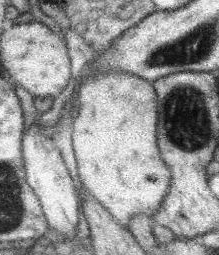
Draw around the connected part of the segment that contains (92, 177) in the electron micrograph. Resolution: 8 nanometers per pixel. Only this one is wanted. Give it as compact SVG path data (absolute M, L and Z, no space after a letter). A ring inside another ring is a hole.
M98 72L94 76L82 76L82 81L79 84L78 90L78 108L77 115L72 121L72 138L73 149L75 150L75 159L77 160L77 174L80 182L86 189L92 193L92 196L106 209L108 212L125 227L129 225L129 220L136 215L143 214L153 218L153 214L159 211L163 198L169 189L169 184L172 182L172 173L166 167L164 159L161 157L160 149L157 143L157 122L158 122L158 94L153 87L153 83L140 76L134 74L126 74L124 72Z

